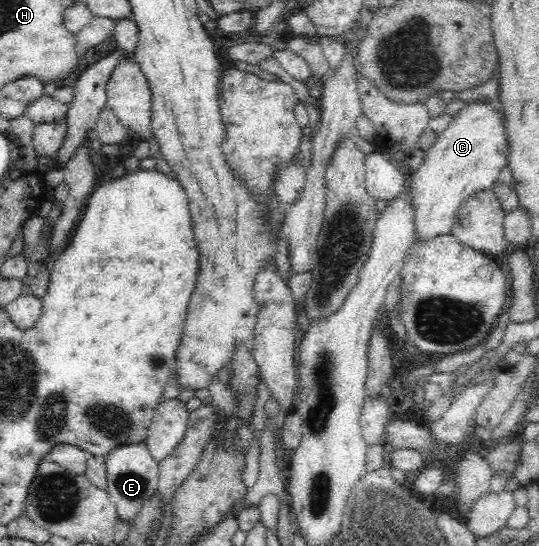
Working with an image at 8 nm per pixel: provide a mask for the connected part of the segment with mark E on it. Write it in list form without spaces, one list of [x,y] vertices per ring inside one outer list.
[[[145,442],[129,443],[116,447],[111,453],[102,457],[106,465],[107,483],[105,491],[117,510],[118,521],[134,523],[138,513],[145,504],[155,497],[159,477],[159,463],[150,456]]]

